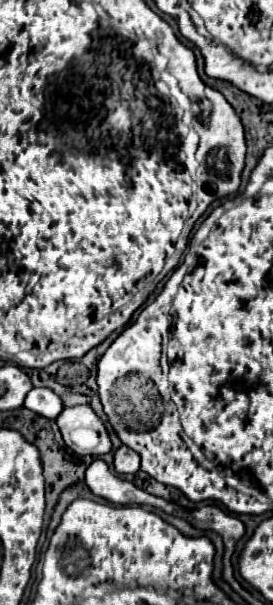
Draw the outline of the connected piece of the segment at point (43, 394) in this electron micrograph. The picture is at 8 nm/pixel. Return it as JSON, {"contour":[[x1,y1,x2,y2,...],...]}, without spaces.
{"contour":[[32,388,30,394,26,394,26,402,24,402,24,408,44,416,44,418,50,418,54,420,60,412,62,412,62,402,60,398,48,390,48,388]]}

